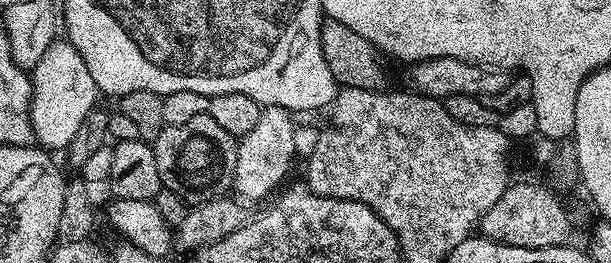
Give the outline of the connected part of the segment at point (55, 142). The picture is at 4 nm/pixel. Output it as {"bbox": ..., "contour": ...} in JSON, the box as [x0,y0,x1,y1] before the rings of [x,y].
{"bbox":[30,40,99,152],"contour":[[[66,40],[52,42],[31,71],[30,120],[32,135],[44,149],[56,152],[65,150],[81,128],[82,121],[93,109],[99,93],[85,60],[74,45]]]}

